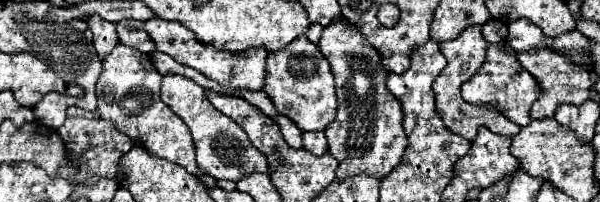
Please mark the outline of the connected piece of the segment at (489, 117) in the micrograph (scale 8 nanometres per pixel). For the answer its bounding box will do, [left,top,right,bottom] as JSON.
[433,26,521,138]

